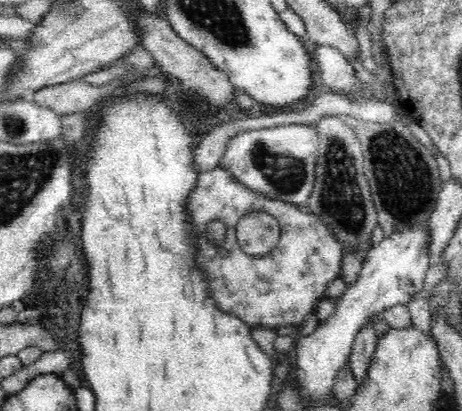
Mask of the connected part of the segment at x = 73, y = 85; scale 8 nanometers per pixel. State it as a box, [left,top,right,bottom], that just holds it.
[34,80,99,114]

